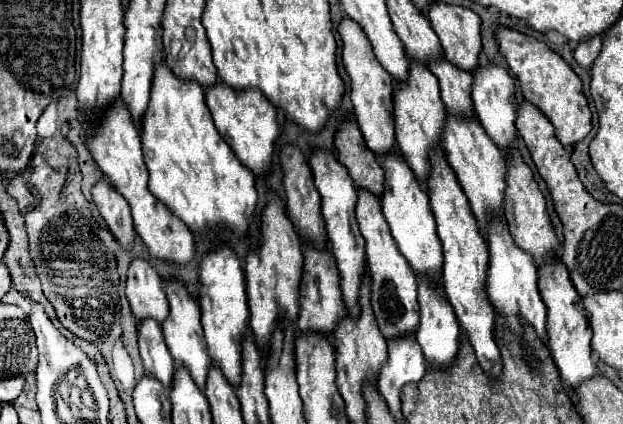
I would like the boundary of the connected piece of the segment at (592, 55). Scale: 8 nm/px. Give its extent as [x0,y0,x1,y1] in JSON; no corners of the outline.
[574,35,602,65]

